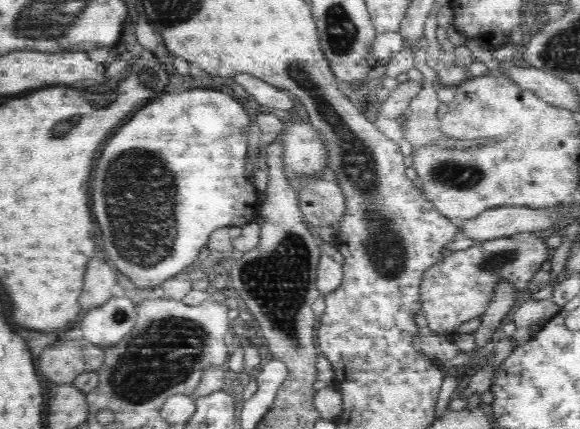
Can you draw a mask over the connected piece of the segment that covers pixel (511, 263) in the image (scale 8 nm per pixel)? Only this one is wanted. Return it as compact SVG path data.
M518 232L482 241L479 246L459 249L445 260L431 265L422 274L419 286L419 303L422 313L427 314L429 331L455 342L454 335L458 334L458 328L462 324L485 313L491 298L496 294L500 279L507 279L517 292L523 292L543 262L549 260L549 246L541 236L535 236L531 232Z

